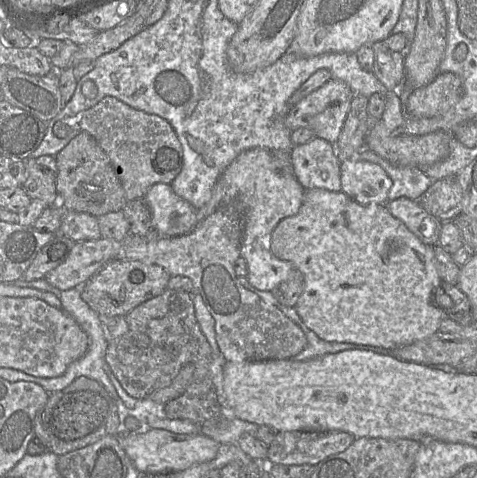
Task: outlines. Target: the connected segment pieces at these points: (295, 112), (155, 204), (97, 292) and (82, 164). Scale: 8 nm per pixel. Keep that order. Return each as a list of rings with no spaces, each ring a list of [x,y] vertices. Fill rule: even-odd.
[[[331,78],[320,88],[292,106],[286,116],[285,124],[290,131],[308,128],[315,137],[335,144],[344,125],[353,95],[344,82]]]
[[[170,184],[152,185],[143,199],[151,211],[153,230],[159,236],[186,235],[199,223],[198,210],[178,196]]]
[[[114,259],[80,287],[82,299],[101,318],[126,316],[140,304],[162,294],[171,275],[161,266],[137,260]]]
[[[81,131],[55,155],[55,159],[56,189],[61,208],[95,217],[123,209],[127,200],[121,181],[107,154],[89,133]]]

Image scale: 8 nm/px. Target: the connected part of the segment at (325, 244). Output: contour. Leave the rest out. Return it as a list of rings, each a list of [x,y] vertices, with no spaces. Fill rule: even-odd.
[[[325,189],[305,190],[303,202],[298,213],[279,223],[273,233],[273,238],[275,257],[291,262],[294,268],[298,269],[304,277],[303,292],[294,306],[296,312],[305,326],[322,340],[395,350],[403,346],[411,345],[436,333],[439,331],[441,322],[446,318],[444,309],[435,303],[435,289],[441,285],[442,280],[436,268],[433,246],[426,245],[420,241],[402,221],[395,218],[389,212],[385,204],[361,205],[342,191],[332,192]]]

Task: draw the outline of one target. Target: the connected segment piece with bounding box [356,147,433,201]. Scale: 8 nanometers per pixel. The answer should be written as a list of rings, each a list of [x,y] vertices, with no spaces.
[[[364,147],[356,157],[379,165],[390,177],[392,186],[388,192],[388,201],[400,197],[418,201],[433,182],[420,169],[393,165],[367,147]]]

